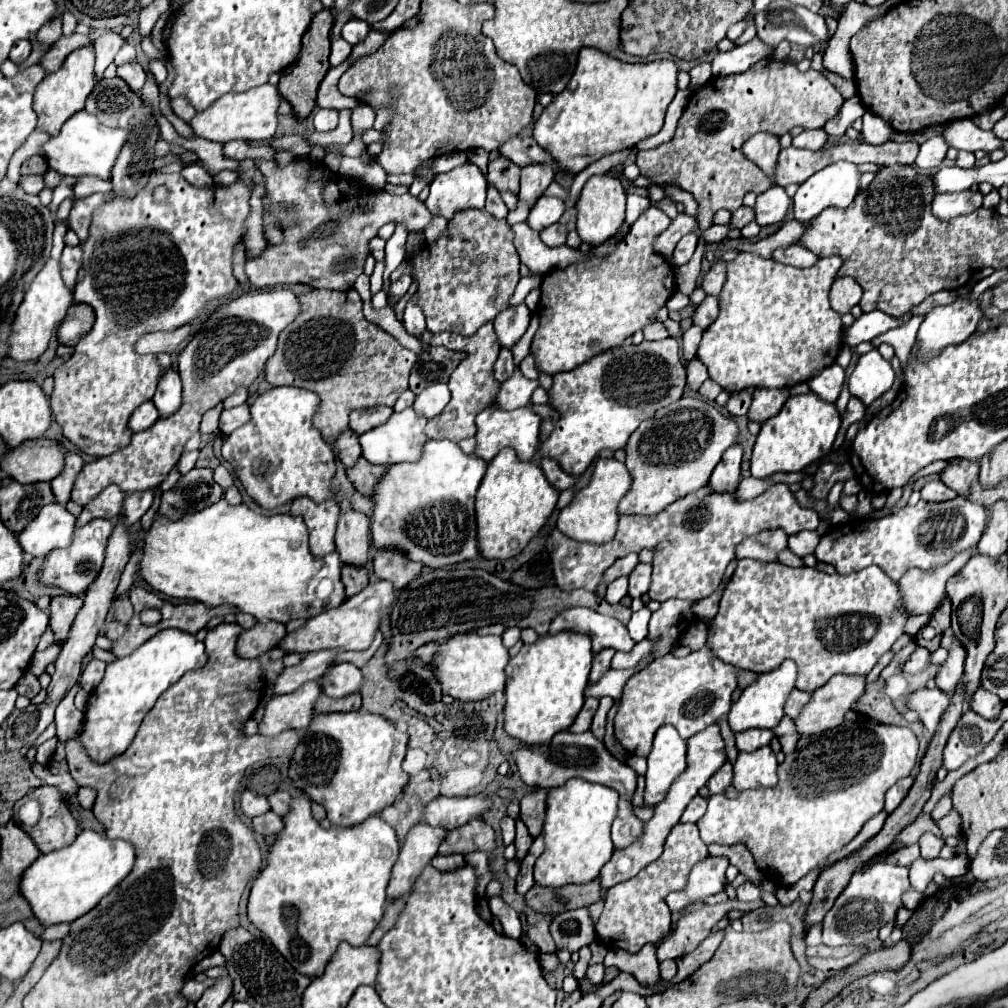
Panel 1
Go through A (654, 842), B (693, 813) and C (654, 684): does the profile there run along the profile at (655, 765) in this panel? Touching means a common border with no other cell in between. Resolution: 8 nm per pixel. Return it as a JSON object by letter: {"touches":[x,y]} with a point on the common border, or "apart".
{"A":{"touches":[678,775]},"B":"apart","C":{"touches":[659,728]}}

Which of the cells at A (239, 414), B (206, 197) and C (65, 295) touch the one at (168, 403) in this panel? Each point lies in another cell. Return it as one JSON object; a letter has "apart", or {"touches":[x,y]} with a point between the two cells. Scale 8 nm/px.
{"A":"apart","B":{"touches":[157,384]},"C":"apart"}

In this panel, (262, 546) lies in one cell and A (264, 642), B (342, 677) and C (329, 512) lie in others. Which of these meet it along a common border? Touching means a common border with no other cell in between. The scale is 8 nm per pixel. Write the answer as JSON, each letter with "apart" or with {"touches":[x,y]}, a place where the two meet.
{"A":{"touches":[270,620]},"B":"apart","C":{"touches":[308,537]}}

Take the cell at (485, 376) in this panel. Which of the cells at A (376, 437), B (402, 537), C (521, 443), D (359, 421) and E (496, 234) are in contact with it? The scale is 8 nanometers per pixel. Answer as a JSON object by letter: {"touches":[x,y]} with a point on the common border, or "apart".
{"A":{"touches":[424,430]},"B":{"touches":[444,438]},"C":{"touches":[475,418]},"D":"apart","E":{"touches":[460,333]}}

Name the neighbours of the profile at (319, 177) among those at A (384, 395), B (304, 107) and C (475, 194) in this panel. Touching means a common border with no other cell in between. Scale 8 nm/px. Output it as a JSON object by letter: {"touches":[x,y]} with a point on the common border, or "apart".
{"A":{"touches":[330,289]},"B":"apart","C":{"touches":[428,209]}}

